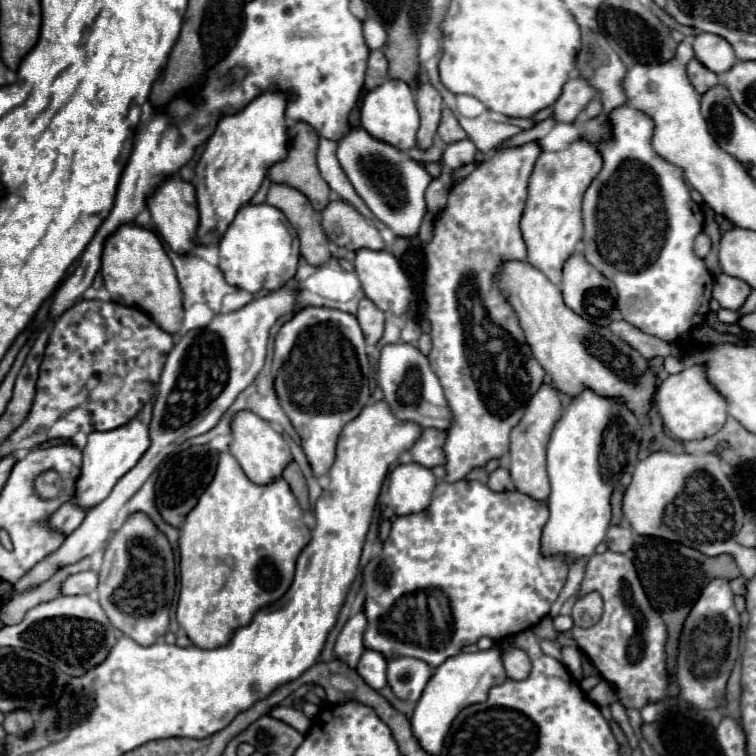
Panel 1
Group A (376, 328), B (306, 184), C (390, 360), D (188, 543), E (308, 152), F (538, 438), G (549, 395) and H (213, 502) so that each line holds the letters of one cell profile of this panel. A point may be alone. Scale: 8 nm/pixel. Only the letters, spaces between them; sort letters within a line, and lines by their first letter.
A
B E
C
D H
F G

